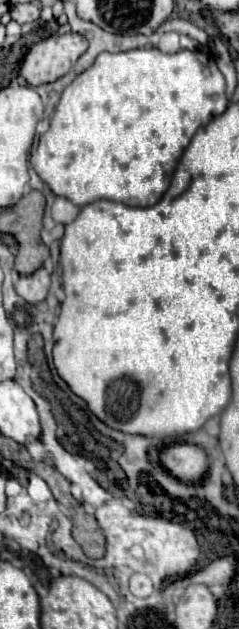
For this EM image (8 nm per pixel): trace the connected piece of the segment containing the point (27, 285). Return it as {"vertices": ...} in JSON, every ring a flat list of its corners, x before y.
{"vertices":[[38,268,30,276,20,276,16,284,16,292,28,302,28,304,40,304,44,302,50,286,50,274,44,268]]}

